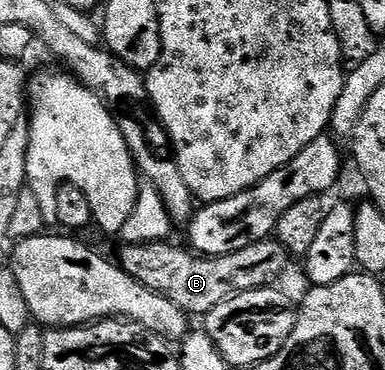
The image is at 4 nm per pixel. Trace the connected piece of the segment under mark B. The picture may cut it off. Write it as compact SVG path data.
M278 240L254 242L237 252L208 258L196 254L186 245L174 246L174 241L133 242L124 245L117 257L117 265L135 282L145 284L153 293L165 296L177 304L188 316L205 316L217 304L234 294L270 287L283 274L289 255Z

